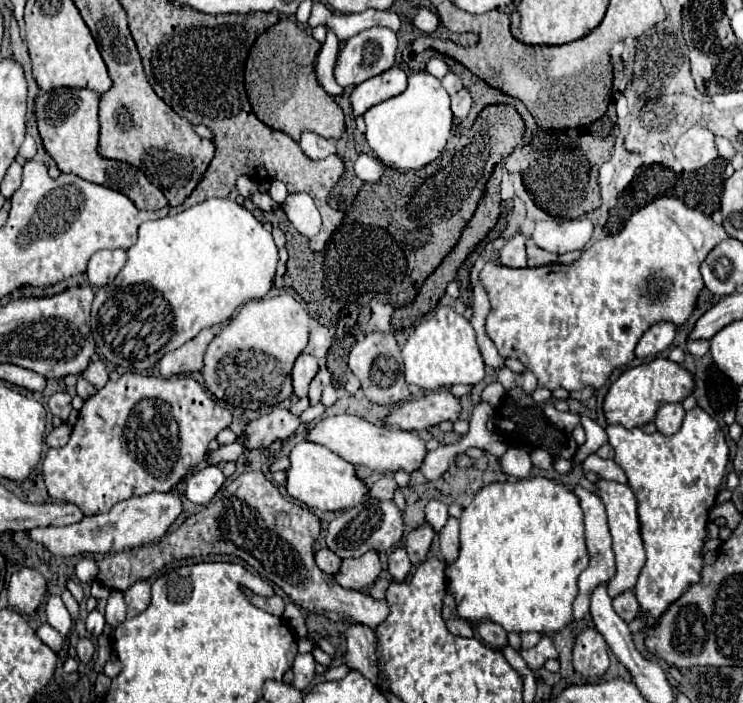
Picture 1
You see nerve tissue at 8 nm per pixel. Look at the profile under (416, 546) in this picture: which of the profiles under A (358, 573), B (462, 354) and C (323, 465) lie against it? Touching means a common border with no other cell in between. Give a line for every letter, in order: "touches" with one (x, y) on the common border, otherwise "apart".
A: apart
B: apart
C: apart

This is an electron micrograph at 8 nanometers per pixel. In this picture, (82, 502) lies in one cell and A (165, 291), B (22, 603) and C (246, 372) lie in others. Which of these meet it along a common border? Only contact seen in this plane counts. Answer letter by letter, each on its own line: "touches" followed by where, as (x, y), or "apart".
A: touches (138, 371)
B: apart
C: touches (210, 393)

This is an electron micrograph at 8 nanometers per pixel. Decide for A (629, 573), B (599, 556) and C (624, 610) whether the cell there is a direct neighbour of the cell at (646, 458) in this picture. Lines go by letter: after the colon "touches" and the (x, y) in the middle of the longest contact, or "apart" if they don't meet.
A: touches (639, 533)
B: apart
C: touches (638, 602)

